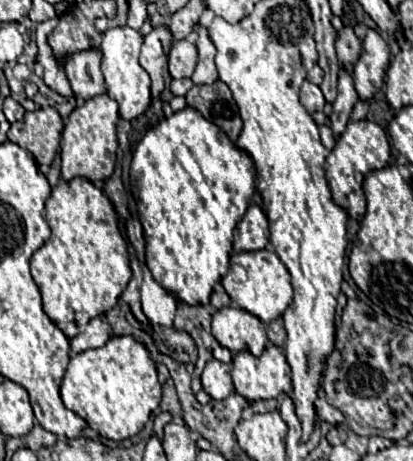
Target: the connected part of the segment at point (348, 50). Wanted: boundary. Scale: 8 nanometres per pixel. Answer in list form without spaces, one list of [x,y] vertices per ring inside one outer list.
[[[344,25],[336,37],[336,55],[342,67],[350,67],[358,61],[358,51],[360,51],[360,39],[356,37],[352,25]]]

